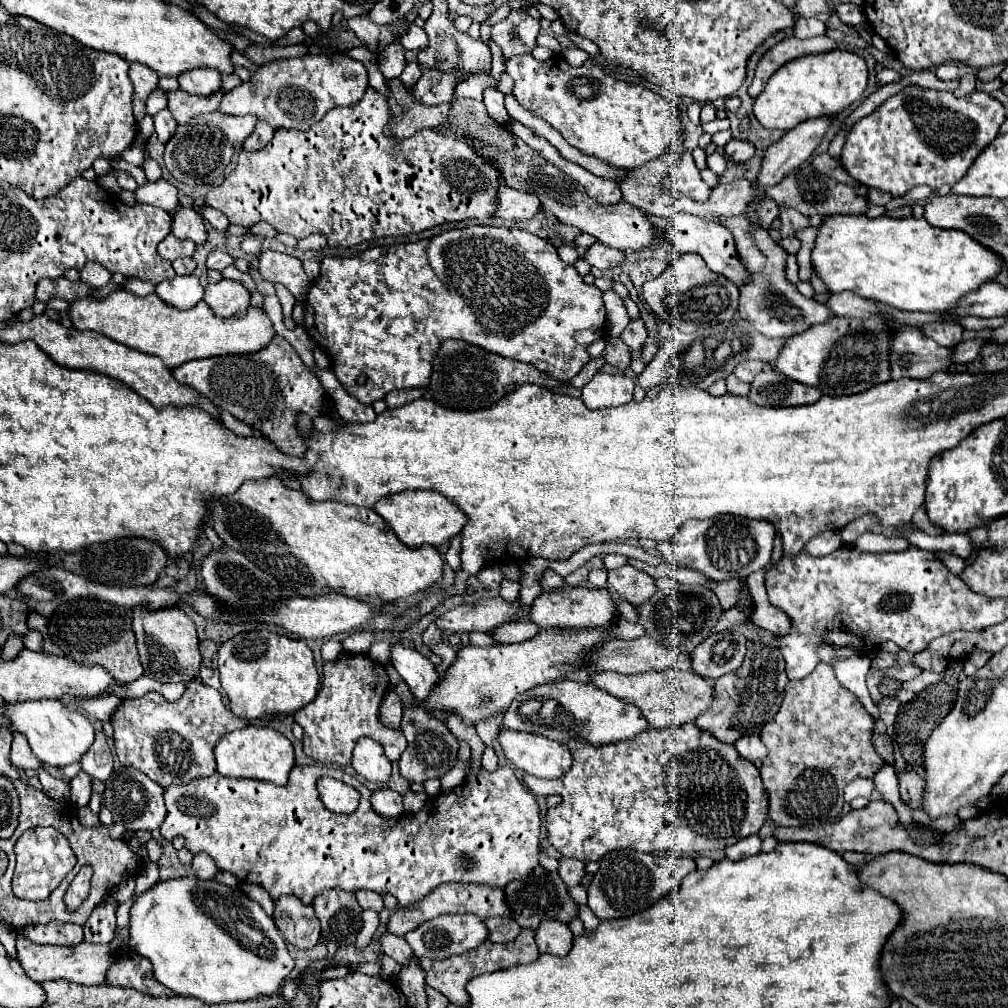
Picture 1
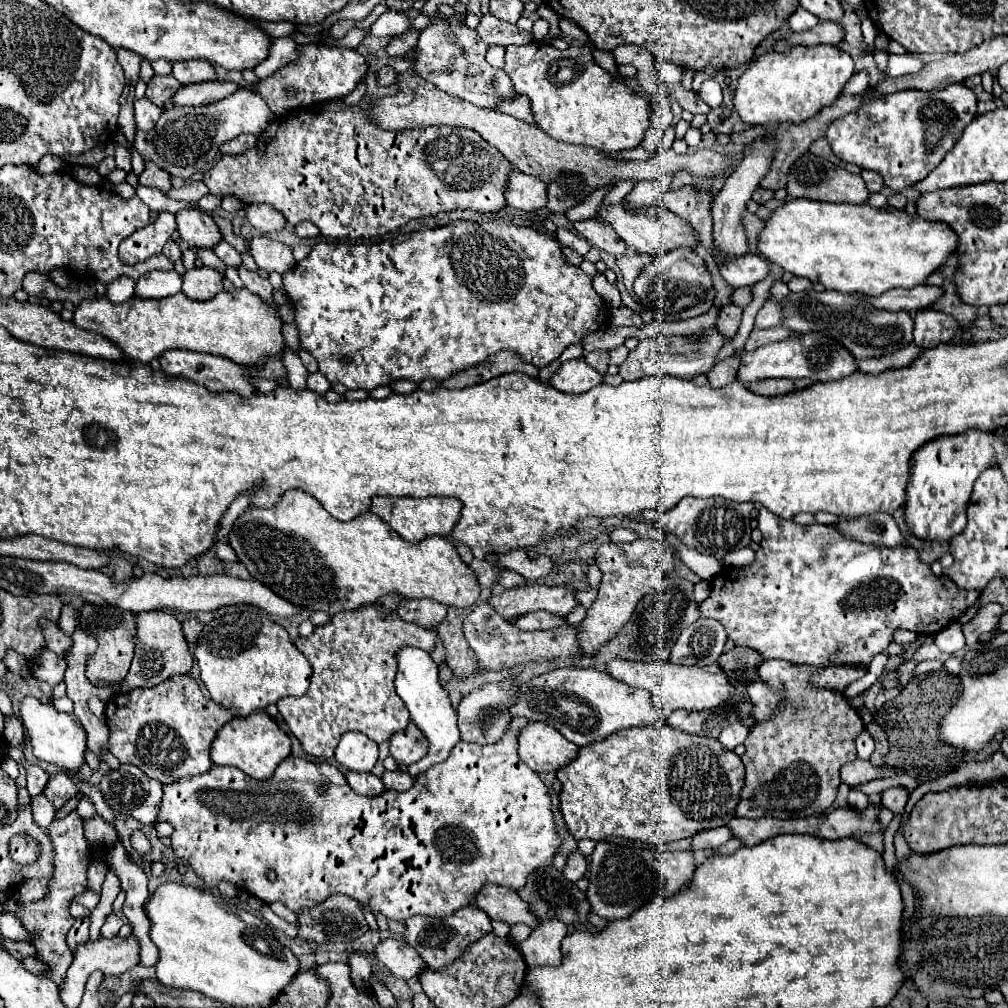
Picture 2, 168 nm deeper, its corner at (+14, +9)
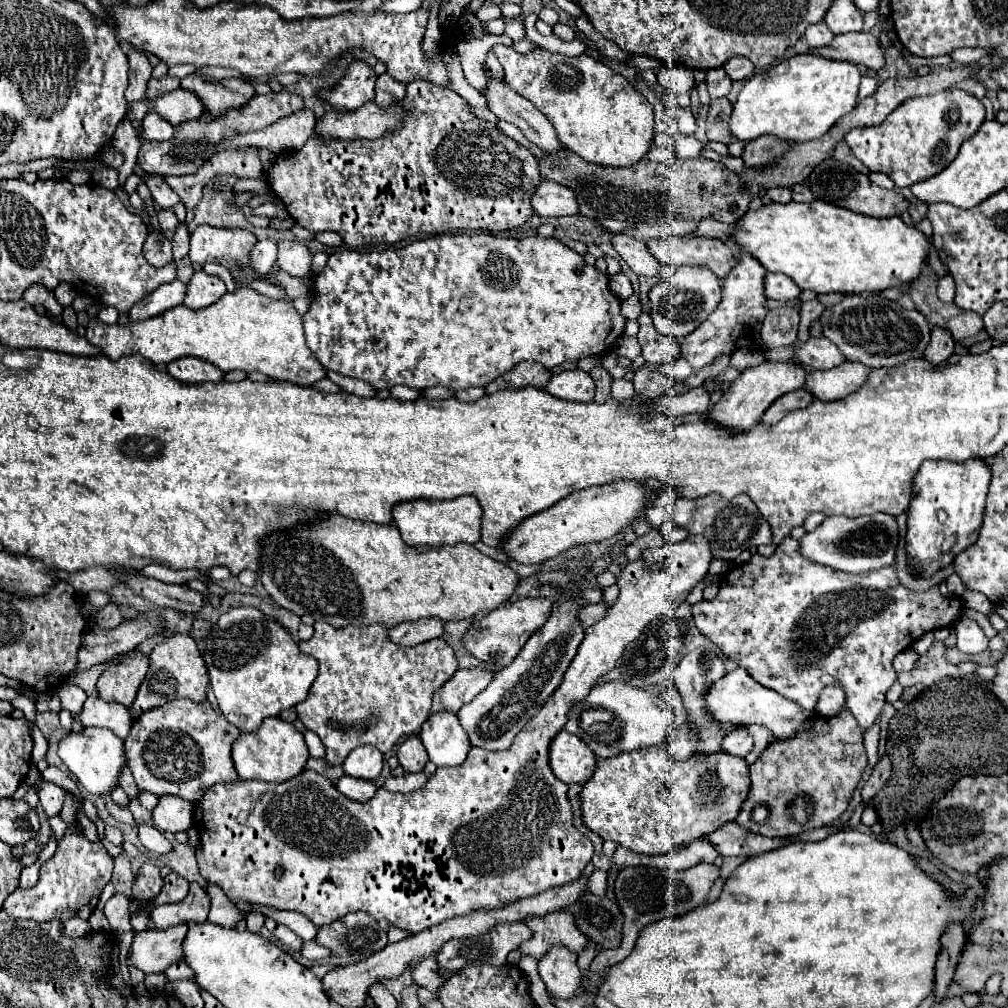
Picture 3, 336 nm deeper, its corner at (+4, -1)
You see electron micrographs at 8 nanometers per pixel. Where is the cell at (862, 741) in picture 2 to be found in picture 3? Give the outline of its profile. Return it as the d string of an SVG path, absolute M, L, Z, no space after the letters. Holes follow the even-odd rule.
M786 536L770 558L754 554L750 562L730 568L720 580L716 598L694 604L692 616L698 630L716 644L722 654L752 674L758 684L796 702L806 712L814 710L824 686L842 684L846 708L854 714L862 732L866 732L878 720L886 704L886 692L896 680L892 668L894 656L910 648L926 632L954 626L960 620L960 610L960 598L944 598L936 588L914 594L914 590L900 584L894 566L862 574L840 572L804 558L798 540Z

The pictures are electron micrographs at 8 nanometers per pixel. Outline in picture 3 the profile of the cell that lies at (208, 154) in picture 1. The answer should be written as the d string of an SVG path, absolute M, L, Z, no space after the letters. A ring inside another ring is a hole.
M286 90L282 92L270 92L266 96L254 96L250 102L246 102L240 108L232 108L226 114L214 118L214 116L202 116L198 120L182 122L176 126L176 132L166 142L144 142L138 152L138 162L142 164L144 172L148 174L160 174L160 176L186 176L196 174L210 158L218 152L218 144L224 140L230 140L234 136L242 136L254 130L262 130L276 120L294 114L302 108L302 98L296 94L290 94Z

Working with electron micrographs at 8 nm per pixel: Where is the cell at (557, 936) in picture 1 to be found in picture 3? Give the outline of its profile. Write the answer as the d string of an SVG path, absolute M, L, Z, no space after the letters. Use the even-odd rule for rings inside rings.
M554 944L538 960L538 974L546 984L548 992L556 998L572 998L582 984L582 974L576 966L576 954L562 946Z

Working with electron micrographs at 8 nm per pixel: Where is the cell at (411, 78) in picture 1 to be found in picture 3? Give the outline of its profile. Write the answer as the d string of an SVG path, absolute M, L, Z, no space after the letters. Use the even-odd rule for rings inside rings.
M378 62L374 66L374 72L378 74L378 80L376 80L376 98L374 98L378 106L386 108L392 102L402 100L406 96L406 84L404 82L394 80L390 74L382 74L382 72L386 72L386 64L384 62Z

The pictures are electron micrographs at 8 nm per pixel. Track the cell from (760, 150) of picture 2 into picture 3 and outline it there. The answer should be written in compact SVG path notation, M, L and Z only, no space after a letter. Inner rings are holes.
M740 250L738 254L738 264L736 268L730 270L730 274L722 280L722 302L718 306L718 310L714 310L714 314L710 314L710 318L706 318L706 322L702 322L702 326L698 326L698 330L694 330L692 334L688 334L680 346L682 346L682 358L690 362L690 366L694 368L694 372L698 372L700 368L708 366L718 354L724 352L734 352L736 348L760 348L760 340L758 340L758 330L760 324L764 320L764 276L766 270L760 266L760 262L750 256L748 252Z

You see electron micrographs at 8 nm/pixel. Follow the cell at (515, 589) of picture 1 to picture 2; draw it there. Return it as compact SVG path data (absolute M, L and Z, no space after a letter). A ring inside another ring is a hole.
M480 604L478 608L472 610L472 614L466 616L464 620L464 636L470 644L470 648L476 654L476 662L480 670L484 672L500 672L500 670L510 670L528 662L538 662L542 658L566 658L566 656L578 656L580 646L576 638L578 630L568 626L568 628L552 628L548 632L524 632L516 628L514 624L508 624L498 616L490 604Z

